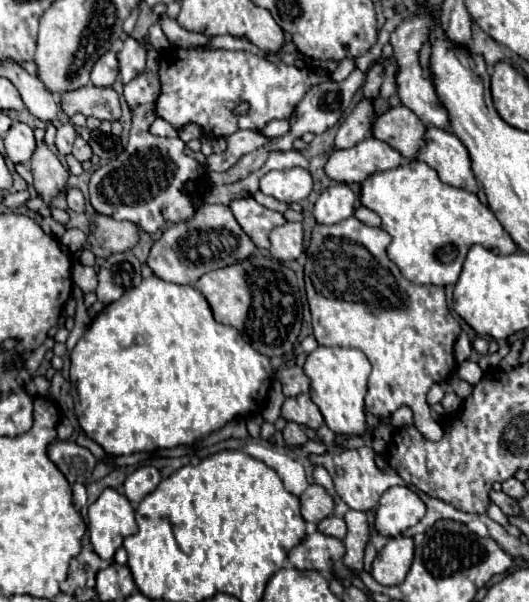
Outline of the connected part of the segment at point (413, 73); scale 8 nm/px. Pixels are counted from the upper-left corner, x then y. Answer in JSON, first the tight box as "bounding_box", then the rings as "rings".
{"bounding_box":[390,16,448,128],"rings":[[[416,16],[412,20],[404,20],[402,24],[398,24],[396,30],[390,34],[390,44],[394,48],[392,58],[396,62],[396,88],[398,88],[398,96],[400,96],[402,104],[408,106],[426,126],[446,128],[448,112],[440,104],[430,78],[424,76],[422,66],[420,66],[420,56],[418,56],[420,48],[424,46],[424,42],[428,38],[428,32],[430,32],[430,20],[426,16]]]}

